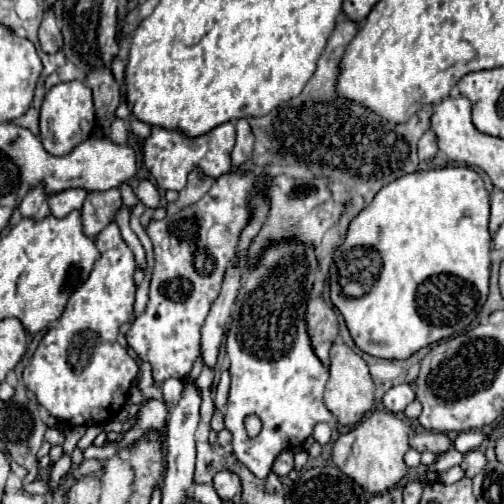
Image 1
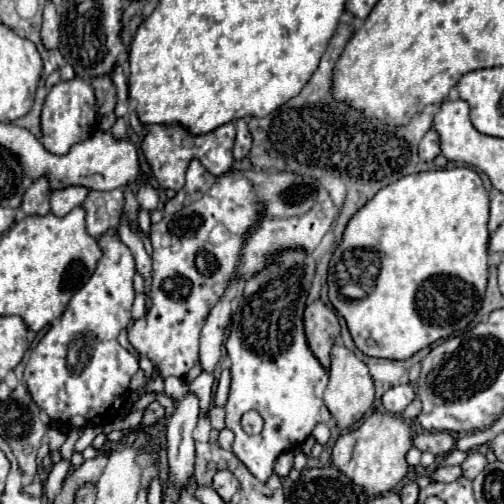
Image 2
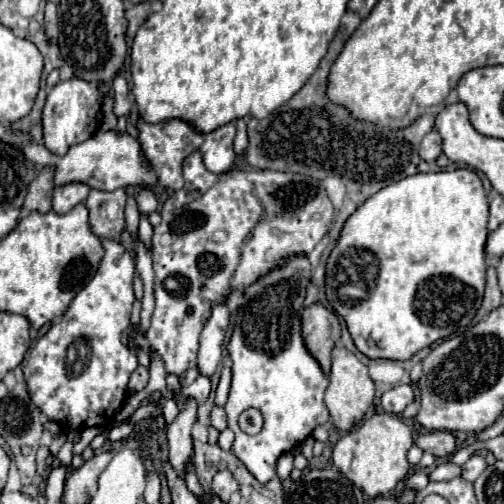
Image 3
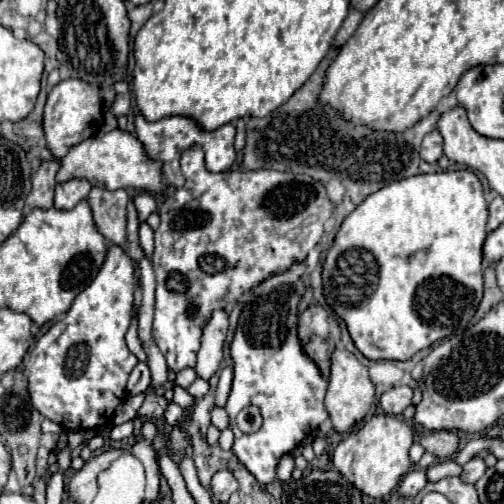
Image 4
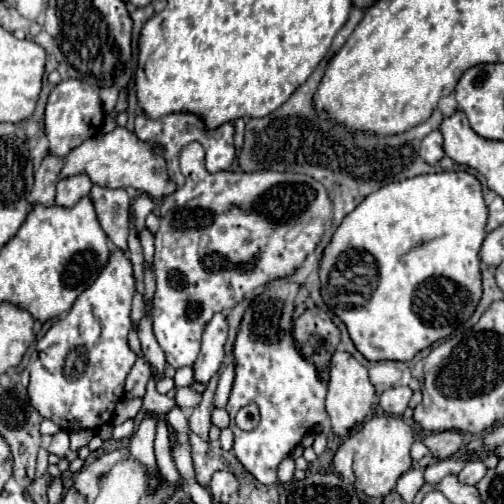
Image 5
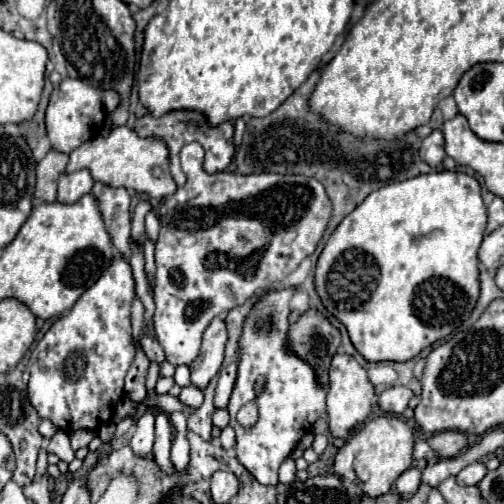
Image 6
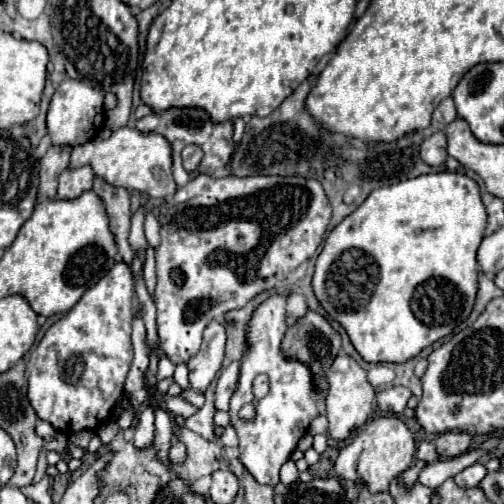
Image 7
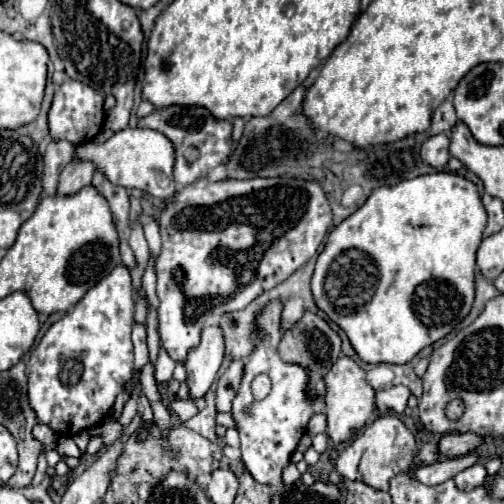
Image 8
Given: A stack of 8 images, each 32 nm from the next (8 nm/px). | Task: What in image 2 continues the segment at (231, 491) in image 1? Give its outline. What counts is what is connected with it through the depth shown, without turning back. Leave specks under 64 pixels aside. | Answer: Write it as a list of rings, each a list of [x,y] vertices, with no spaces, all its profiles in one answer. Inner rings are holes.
[[[222,470],[214,476],[214,484],[212,488],[218,492],[218,496],[224,500],[224,502],[230,502],[232,496],[240,490],[240,482],[236,480],[236,476],[230,472],[230,470]]]

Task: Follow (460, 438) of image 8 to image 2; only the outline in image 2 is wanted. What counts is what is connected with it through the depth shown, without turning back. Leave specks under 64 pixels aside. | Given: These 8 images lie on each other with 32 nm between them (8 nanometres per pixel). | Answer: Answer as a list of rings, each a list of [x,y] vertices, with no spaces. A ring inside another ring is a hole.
[[[424,432],[412,438],[412,446],[416,446],[420,452],[428,450],[434,456],[444,456],[452,450],[454,438],[446,432]]]

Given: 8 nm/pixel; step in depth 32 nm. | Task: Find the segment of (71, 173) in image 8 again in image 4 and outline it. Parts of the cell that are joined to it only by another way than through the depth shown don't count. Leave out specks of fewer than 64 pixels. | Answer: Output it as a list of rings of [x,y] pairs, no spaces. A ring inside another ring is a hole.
[[[68,180],[64,184],[56,184],[56,196],[54,196],[54,208],[56,210],[72,210],[78,202],[82,202],[88,192],[90,184],[86,180]]]

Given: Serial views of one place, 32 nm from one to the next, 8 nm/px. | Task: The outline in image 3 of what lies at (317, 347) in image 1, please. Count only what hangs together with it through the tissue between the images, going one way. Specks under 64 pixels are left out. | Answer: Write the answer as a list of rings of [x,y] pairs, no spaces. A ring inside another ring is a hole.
[[[320,302],[310,304],[302,312],[302,336],[308,352],[318,360],[322,370],[330,372],[330,352],[340,338],[340,322],[336,314]]]

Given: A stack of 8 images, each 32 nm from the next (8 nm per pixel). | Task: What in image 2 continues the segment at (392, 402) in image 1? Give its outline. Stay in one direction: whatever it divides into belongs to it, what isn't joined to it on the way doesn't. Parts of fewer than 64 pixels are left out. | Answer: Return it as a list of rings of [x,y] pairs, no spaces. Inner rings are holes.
[[[398,384],[392,386],[384,396],[382,396],[382,404],[388,412],[392,414],[402,414],[404,408],[414,400],[414,390],[410,384]]]

